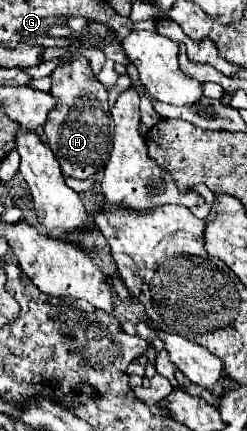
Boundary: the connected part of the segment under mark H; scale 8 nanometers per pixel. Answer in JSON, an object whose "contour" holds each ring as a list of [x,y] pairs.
{"contour":[[[81,54],[63,56],[61,64],[51,74],[51,80],[51,94],[59,98],[43,126],[49,148],[55,152],[65,176],[89,178],[107,164],[111,152],[113,120],[109,116],[107,88],[93,74],[89,58]]]}

